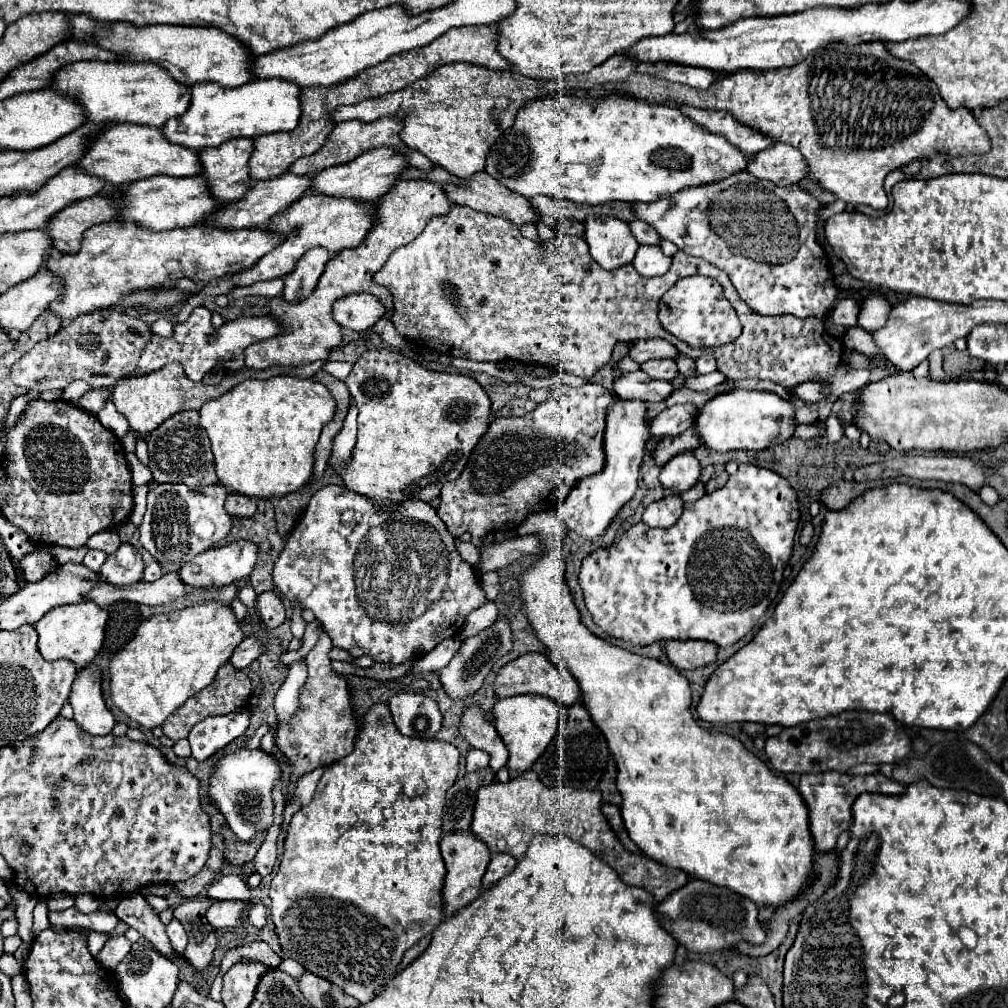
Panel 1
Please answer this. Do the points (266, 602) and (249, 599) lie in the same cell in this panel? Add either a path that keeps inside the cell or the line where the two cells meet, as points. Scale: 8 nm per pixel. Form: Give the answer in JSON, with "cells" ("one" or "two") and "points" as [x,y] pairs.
{"cells":"two","points":[[258,594],[258,597],[256,598],[256,610],[258,610],[258,616],[260,616],[261,625]]}

